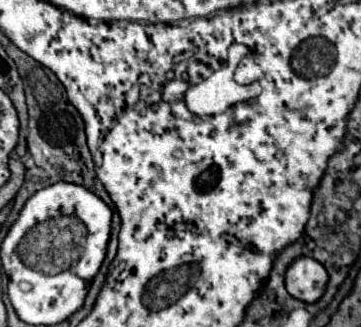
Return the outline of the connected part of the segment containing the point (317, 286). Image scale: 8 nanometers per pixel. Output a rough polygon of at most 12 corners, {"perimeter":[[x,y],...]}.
{"perimeter":[[297,257],[285,271],[285,289],[315,303],[327,271],[313,257]]}

